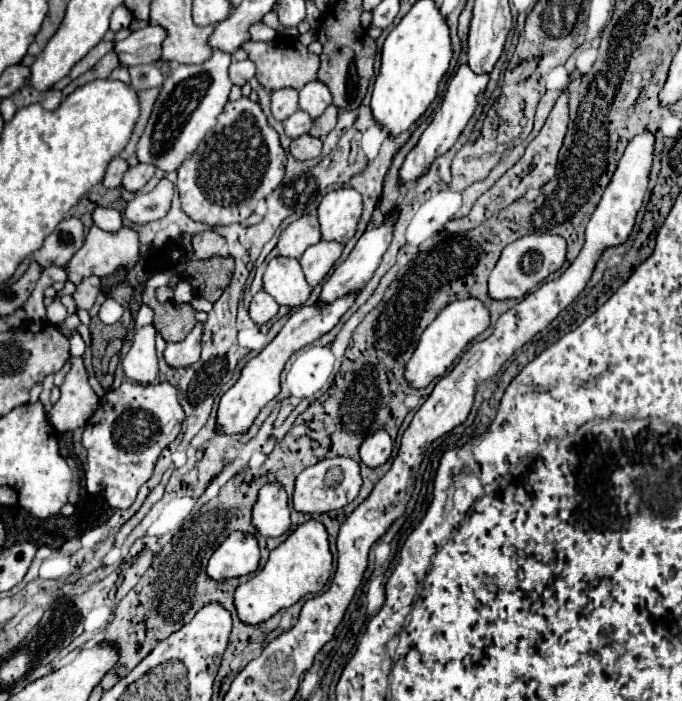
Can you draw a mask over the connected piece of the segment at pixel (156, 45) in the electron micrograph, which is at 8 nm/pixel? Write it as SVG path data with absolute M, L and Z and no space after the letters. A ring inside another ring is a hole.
M147 26L129 34L125 40L113 44L113 50L121 64L137 66L137 64L151 64L161 58L161 42L163 42L163 28Z

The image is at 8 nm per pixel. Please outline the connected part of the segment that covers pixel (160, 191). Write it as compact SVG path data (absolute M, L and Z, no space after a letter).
M161 178L157 188L149 194L137 194L125 208L125 218L137 226L145 226L167 216L173 198L173 184Z

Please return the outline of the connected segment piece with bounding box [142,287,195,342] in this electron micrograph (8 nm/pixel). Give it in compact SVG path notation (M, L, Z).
M146 287L142 291L142 302L149 308L153 308L153 326L161 332L161 336L167 342L181 342L187 338L187 334L195 326L195 312L189 304L177 304L177 302L157 302L155 290Z

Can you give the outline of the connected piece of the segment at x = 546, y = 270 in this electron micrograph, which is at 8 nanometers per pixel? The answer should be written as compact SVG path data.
M527 234L503 248L499 262L489 276L489 294L495 300L523 298L529 290L539 286L551 272L559 270L565 262L565 238L553 234Z

